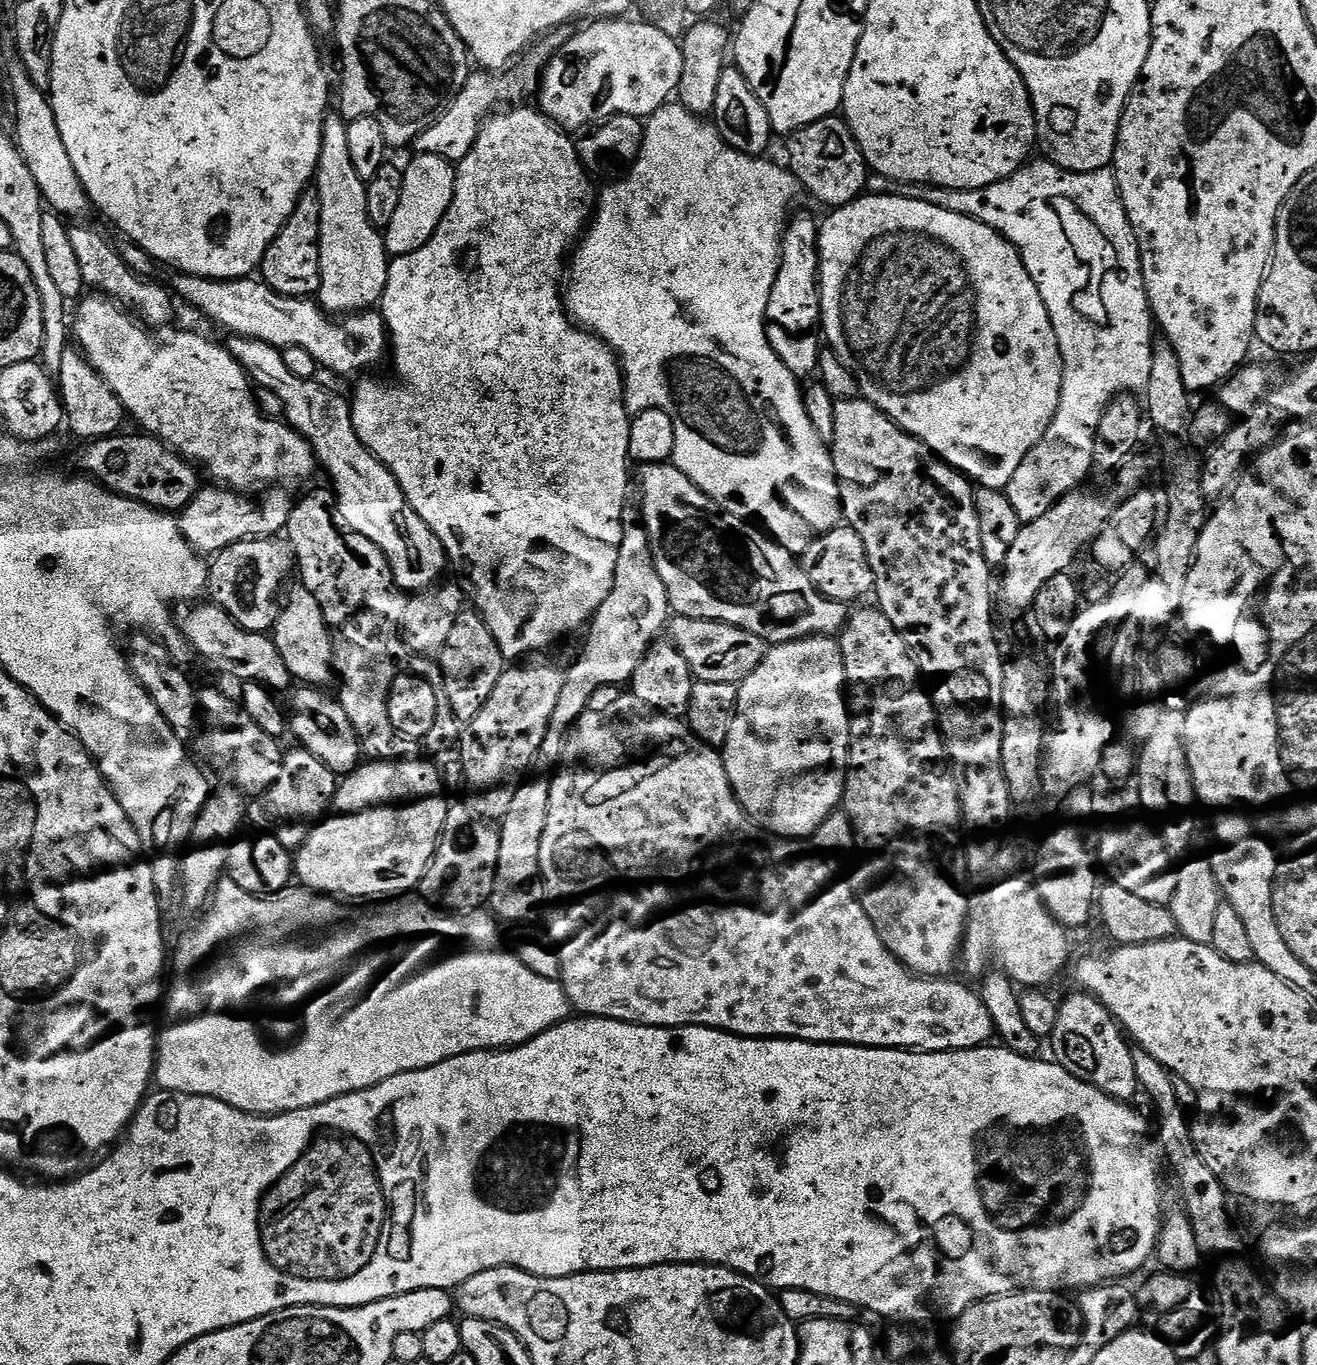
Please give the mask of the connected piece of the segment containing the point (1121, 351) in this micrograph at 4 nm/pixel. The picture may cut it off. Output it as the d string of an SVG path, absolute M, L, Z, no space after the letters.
M1041 158L1037 164L1032 163L1025 163L1014 175L978 190L901 184L875 174L869 175L867 186L867 191L872 194L905 196L930 202L930 206L969 216L990 226L1020 252L1030 278L1034 278L1034 286L1038 286L1038 294L1042 294L1042 302L1046 302L1048 317L1058 338L1058 350L1064 359L1062 390L1055 419L1057 425L1064 425L1048 428L1038 446L1022 458L1022 466L1014 470L1014 478L1010 478L1006 495L1021 525L1034 522L1034 518L1042 518L1042 514L1053 508L1067 492L1077 491L1078 484L1072 481L1072 476L1084 480L1088 472L1093 471L1094 446L1089 437L1084 437L1084 424L1095 426L1102 422L1102 414L1116 396L1136 394L1147 388L1154 343L1154 317L1148 307L1140 247L1128 221L1120 188L1116 185L1115 171L1099 168L1093 172L1066 172L1047 158Z

